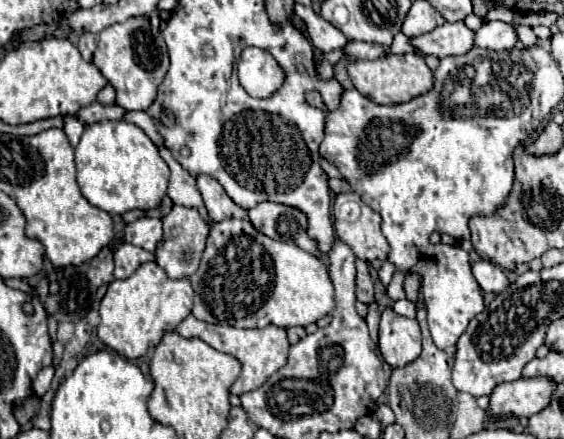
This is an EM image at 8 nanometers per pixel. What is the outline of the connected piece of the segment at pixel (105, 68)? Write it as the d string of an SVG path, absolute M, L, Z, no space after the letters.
M129 17L123 23L113 23L107 29L99 33L97 39L97 51L93 53L93 63L99 67L99 71L105 75L109 85L117 91L115 103L129 109L149 109L157 95L157 87L161 85L167 67L169 67L169 55L165 41L159 37L153 37L149 19L147 17Z

